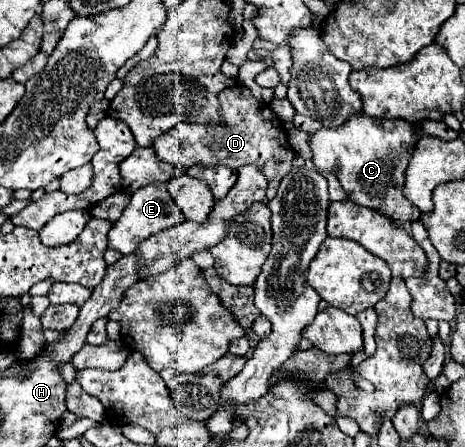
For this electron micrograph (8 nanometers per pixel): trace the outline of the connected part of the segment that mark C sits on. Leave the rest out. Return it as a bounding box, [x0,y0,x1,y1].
[309,113,421,223]

